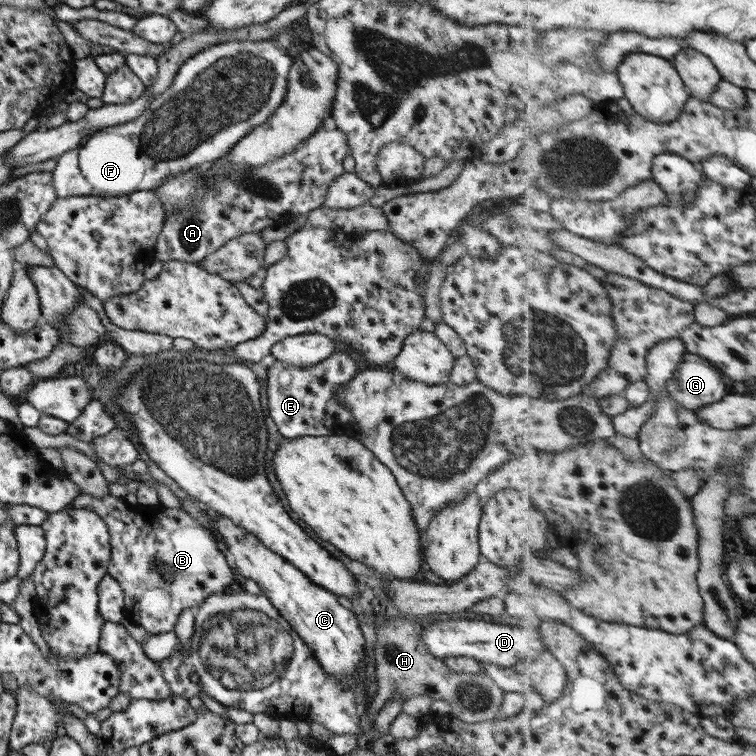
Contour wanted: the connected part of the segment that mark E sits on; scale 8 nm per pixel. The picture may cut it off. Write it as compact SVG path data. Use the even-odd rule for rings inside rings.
M343 351L331 353L317 364L297 368L278 360L267 362L267 408L279 435L285 439L303 436L328 436L341 434L341 428L351 423L349 409L339 401L330 400L340 386L346 384L358 372L355 362Z

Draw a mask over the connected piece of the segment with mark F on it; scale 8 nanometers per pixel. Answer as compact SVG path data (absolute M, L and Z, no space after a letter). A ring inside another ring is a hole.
M261 39L259 41L249 40L228 40L227 42L221 42L221 44L212 44L207 48L201 50L197 54L193 54L191 58L179 66L177 73L174 75L171 84L161 94L157 95L157 98L151 100L146 108L145 112L142 112L137 118L133 118L127 122L118 124L117 126L109 126L93 132L85 136L77 146L77 172L71 170L73 166L65 160L69 160L71 152L67 152L67 156L63 156L63 160L59 160L59 164L52 162L52 187L56 198L63 198L68 196L98 196L98 197L118 197L126 195L127 193L137 191L153 191L157 188L166 178L170 176L177 176L183 174L188 170L204 170L211 165L211 162L222 158L222 156L231 150L235 146L236 142L239 142L250 130L253 130L256 126L259 126L262 122L265 122L273 111L283 102L286 95L287 86L287 74L293 59L287 51L279 48L274 42L268 39Z

